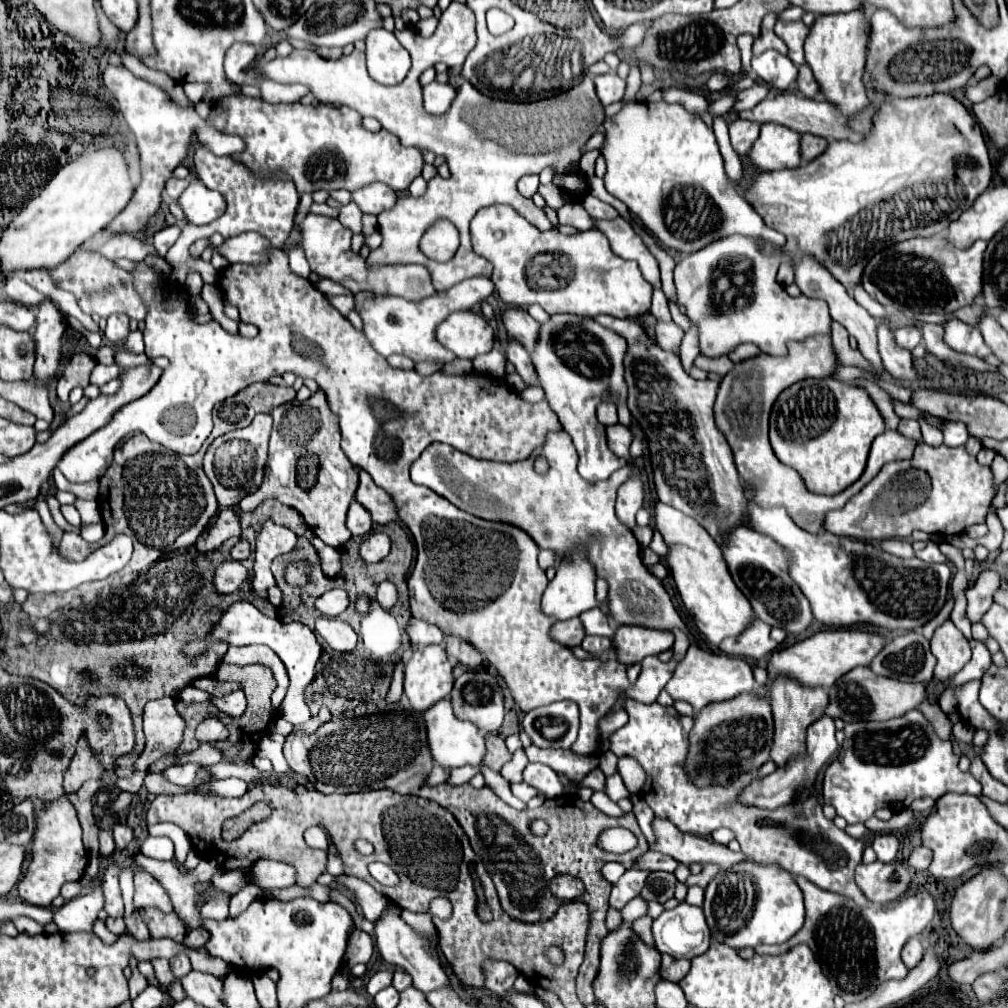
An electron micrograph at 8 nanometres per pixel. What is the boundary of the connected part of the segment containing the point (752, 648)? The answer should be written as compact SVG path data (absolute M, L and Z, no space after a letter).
M754 618L752 626L746 628L740 636L724 638L720 642L720 650L730 656L748 656L748 658L764 658L768 656L778 644L770 638L770 626L766 622Z

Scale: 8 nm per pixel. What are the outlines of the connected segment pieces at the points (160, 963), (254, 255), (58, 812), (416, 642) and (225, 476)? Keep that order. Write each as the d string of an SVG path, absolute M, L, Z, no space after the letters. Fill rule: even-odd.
M154 958L154 960L150 960L150 964L154 966L156 978L158 978L158 982L160 982L162 986L168 986L172 980L176 980L176 978L174 978L174 974L170 972L168 960L160 960L160 958Z
M246 232L234 238L226 238L222 246L216 246L216 252L228 258L230 264L236 264L236 262L264 264L268 260L268 254L266 254L268 248L270 248L270 242L266 238L254 232Z
M66 796L48 802L48 806L42 810L36 810L36 826L30 854L32 860L22 880L18 882L18 894L28 904L50 908L52 900L60 894L62 884L80 880L88 864L88 852L82 844L82 828L78 822L78 814Z
M410 618L406 632L410 636L412 646L428 646L428 644L442 644L444 642L444 634L438 626L418 620L418 618Z
M256 414L252 424L234 432L228 432L224 436L218 436L206 456L204 456L204 472L210 478L216 498L222 508L232 508L238 504L234 500L234 486L252 493L257 490L263 481L264 462L268 454L268 438L270 438L270 428L272 428L272 416L270 414ZM234 472L238 474L234 475ZM250 478L252 478L250 480Z

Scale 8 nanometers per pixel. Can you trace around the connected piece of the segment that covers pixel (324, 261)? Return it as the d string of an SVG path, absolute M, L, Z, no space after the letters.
M308 214L306 220L302 222L300 230L302 230L302 246L308 256L312 272L344 284L352 294L356 294L360 290L372 290L376 294L402 296L406 300L422 300L426 296L434 294L430 272L422 264L396 264L396 266L368 268L366 260L352 252L353 234L346 226L340 224L340 220L334 220L330 216Z

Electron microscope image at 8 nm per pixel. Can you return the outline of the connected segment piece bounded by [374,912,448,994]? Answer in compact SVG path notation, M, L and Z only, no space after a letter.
M390 912L388 914L388 922L382 922L376 926L374 930L374 936L376 936L376 948L380 952L380 956L388 962L388 964L394 964L398 968L404 968L412 978L414 978L414 988L422 990L424 994L428 994L430 990L438 990L442 988L444 984L448 984L448 976L446 972L442 970L442 966L426 952L426 940L416 934L404 920L400 914L396 912Z

